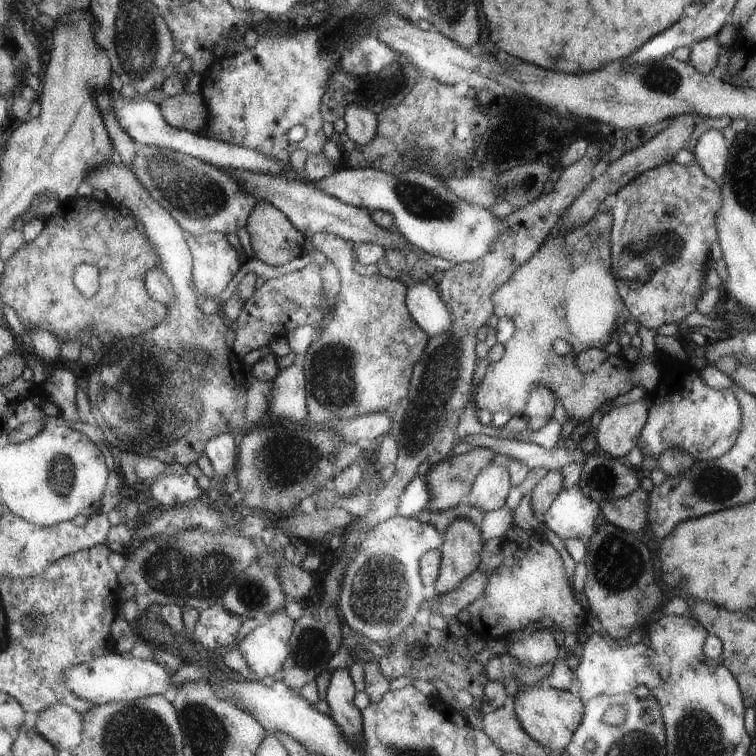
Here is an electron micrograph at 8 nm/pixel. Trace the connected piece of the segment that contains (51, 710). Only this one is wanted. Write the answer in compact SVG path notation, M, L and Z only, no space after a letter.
M57 703L38 714L33 728L60 751L72 751L84 741L84 724L81 711Z

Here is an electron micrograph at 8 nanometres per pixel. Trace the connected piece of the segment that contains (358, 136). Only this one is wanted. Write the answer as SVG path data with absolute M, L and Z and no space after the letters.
M347 105L342 118L345 122L345 134L355 145L367 144L375 134L377 116L361 105Z

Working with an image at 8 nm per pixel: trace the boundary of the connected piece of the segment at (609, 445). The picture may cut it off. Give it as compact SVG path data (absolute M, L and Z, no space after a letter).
M640 400L622 406L612 406L602 414L594 428L596 448L609 457L625 458L636 446L647 414L647 405Z

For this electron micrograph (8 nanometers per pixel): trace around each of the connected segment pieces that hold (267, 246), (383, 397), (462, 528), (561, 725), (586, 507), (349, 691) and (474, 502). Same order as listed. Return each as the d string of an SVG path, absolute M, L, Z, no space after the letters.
M258 201L246 228L255 258L268 265L282 266L303 252L305 237L267 201Z
M320 232L310 235L309 240L313 248L319 250L323 256L326 256L327 260L332 262L332 265L338 270L338 275L341 276L341 288L339 287L331 314L329 314L327 320L325 320L318 329L318 333L313 339L313 342L307 347L305 360L302 365L306 394L306 417L304 423L310 429L316 429L331 426L334 421L339 419L343 420L349 417L358 417L368 412L392 409L395 403L400 401L405 394L407 394L412 373L411 368L413 368L413 364L418 361L417 358L419 358L420 352L423 352L423 347L426 345L425 342L427 342L428 336L409 320L410 316L407 316L407 309L405 308L404 303L404 294L406 293L407 287L405 280L383 277L378 273L375 273L374 275L359 275L359 273L354 272L351 268L351 264L354 261L355 245L348 240L343 240L343 237L331 233Z
M457 516L446 526L442 543L438 546L441 564L434 580L437 597L453 590L477 568L482 552L481 541L479 526L470 519Z
M531 686L517 689L513 700L516 719L525 734L543 747L550 748L551 752L563 753L582 717L584 702L578 695L573 695L568 690Z
M576 484L561 489L540 519L561 540L578 538L585 544L595 532L593 520L599 512L599 504L581 494Z
M348 668L332 671L327 683L325 702L328 704L330 717L348 743L357 743L362 738L360 710L353 706L353 694L355 689L349 678Z
M489 463L474 478L465 501L470 507L477 507L484 513L501 508L510 488L510 475L502 465Z

